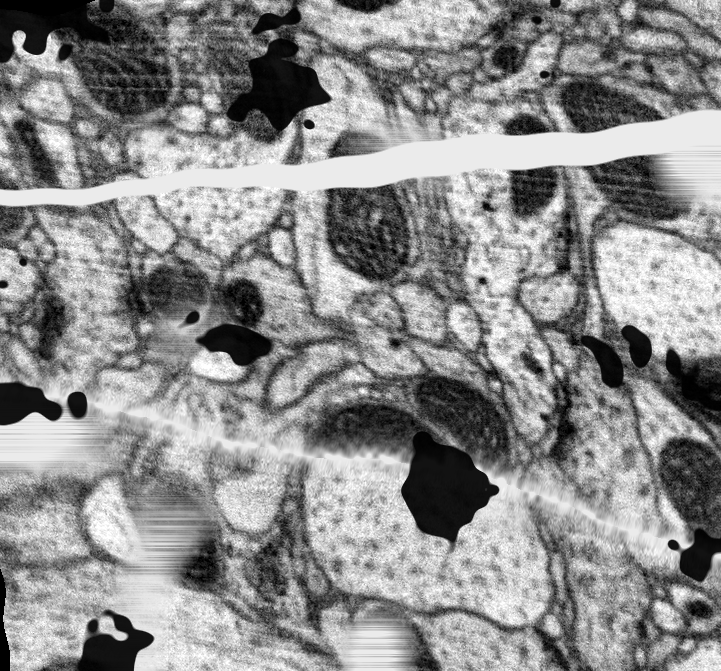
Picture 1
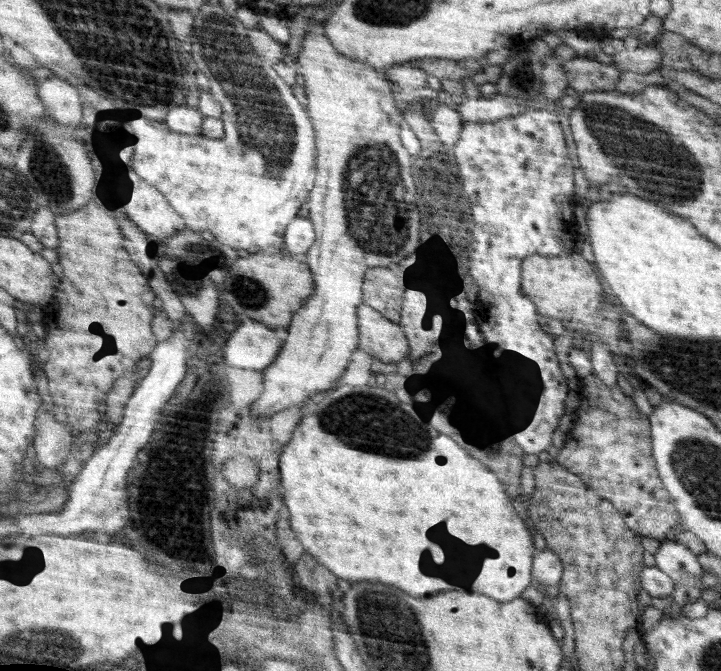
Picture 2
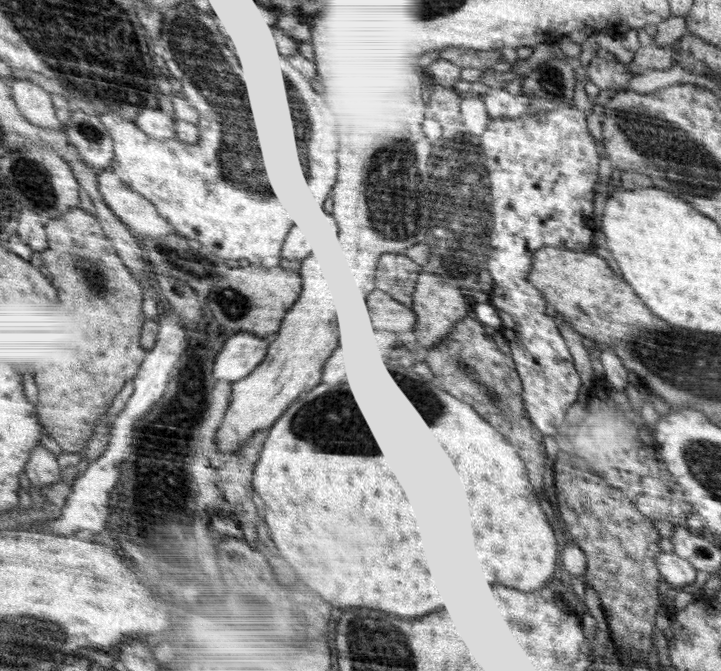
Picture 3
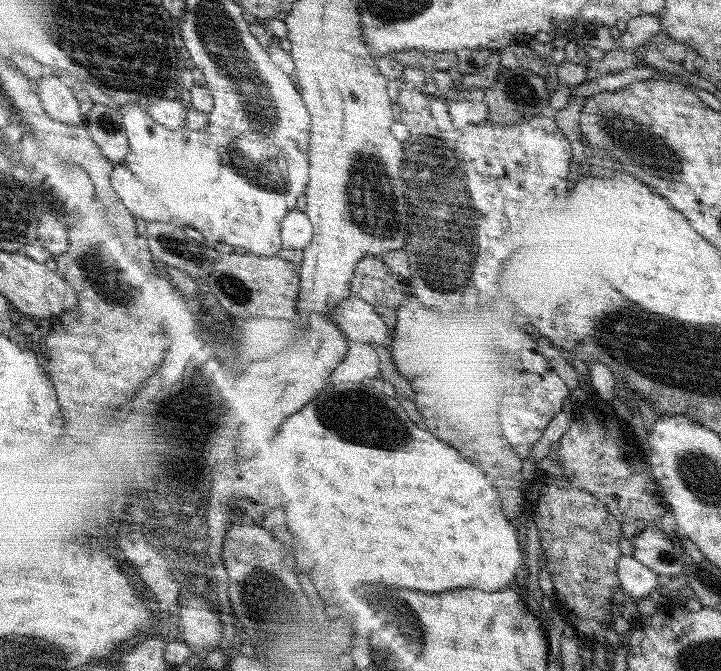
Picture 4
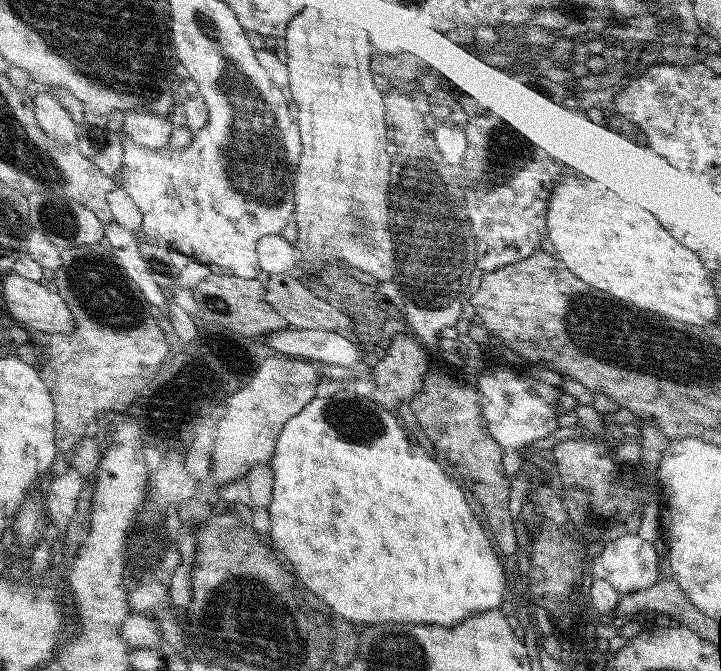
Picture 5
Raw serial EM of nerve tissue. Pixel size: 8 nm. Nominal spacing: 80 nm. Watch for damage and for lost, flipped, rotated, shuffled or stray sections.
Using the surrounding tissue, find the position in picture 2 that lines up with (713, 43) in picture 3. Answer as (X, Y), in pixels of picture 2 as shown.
(690, 45)

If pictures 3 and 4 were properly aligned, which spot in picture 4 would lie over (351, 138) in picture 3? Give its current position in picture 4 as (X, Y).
(325, 139)

